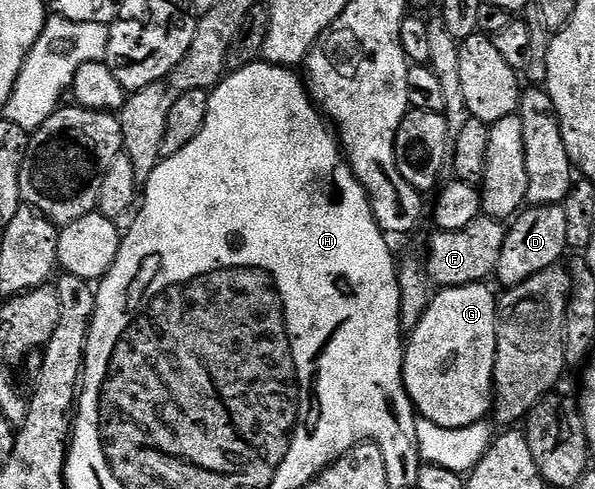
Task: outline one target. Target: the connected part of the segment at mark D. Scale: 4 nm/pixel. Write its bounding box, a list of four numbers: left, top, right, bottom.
[495,204,568,287]

